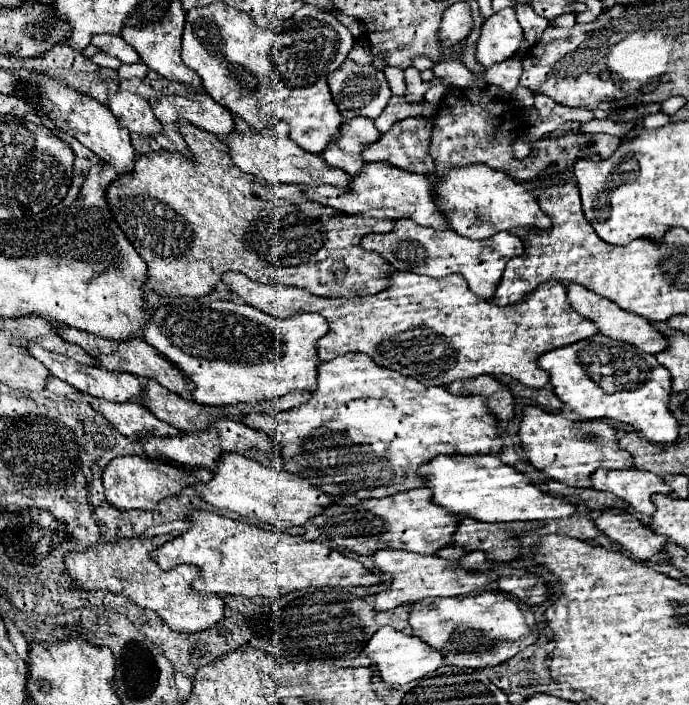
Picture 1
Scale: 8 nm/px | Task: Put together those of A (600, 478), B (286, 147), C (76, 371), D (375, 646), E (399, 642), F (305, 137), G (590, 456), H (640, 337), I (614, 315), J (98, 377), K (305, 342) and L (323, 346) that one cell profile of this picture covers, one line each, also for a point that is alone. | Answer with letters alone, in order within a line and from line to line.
A
B
C J
D E
F
G
H I
K
L

